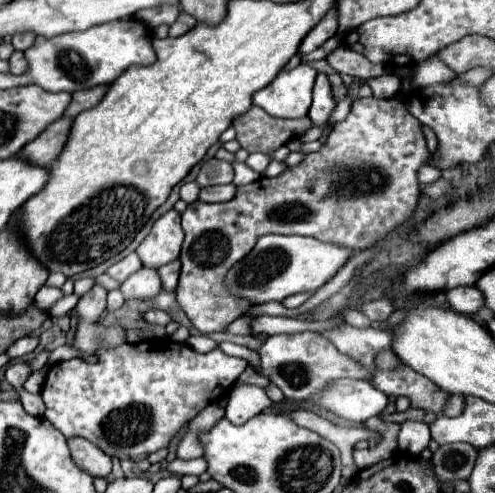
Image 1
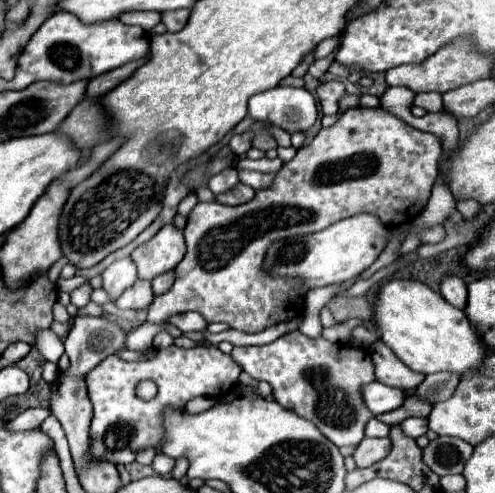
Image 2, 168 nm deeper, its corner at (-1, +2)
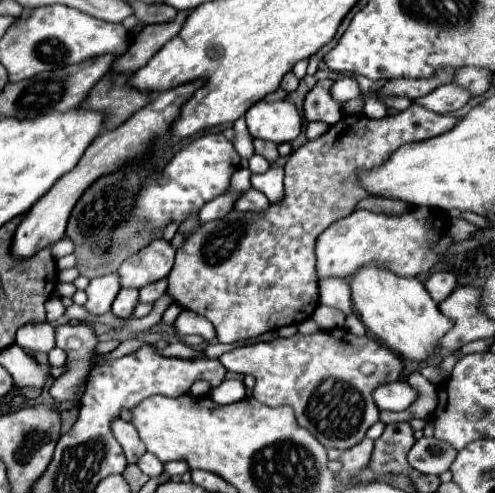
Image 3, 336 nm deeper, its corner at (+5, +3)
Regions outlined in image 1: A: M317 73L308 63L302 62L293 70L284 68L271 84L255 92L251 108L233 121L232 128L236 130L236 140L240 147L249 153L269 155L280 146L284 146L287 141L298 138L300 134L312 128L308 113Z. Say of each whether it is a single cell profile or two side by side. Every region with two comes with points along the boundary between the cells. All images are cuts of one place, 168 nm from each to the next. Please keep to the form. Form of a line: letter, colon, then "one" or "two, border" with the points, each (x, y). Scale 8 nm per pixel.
A: two, border (252, 105), (264, 109), (274, 117), (293, 118), (307, 116)

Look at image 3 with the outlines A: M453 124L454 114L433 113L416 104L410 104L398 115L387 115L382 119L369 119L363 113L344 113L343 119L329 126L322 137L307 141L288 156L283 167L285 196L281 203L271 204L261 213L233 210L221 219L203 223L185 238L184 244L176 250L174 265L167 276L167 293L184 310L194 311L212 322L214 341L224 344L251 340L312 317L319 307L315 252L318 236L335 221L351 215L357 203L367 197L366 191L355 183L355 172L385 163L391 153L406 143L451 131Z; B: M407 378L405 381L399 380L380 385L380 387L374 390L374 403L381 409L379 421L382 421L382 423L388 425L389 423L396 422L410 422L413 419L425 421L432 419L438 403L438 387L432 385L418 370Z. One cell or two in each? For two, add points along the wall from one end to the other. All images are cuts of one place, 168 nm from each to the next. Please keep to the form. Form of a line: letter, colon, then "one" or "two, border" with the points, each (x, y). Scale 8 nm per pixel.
A: one
B: two, border (407, 380), (417, 392), (417, 397), (401, 410), (381, 410)

